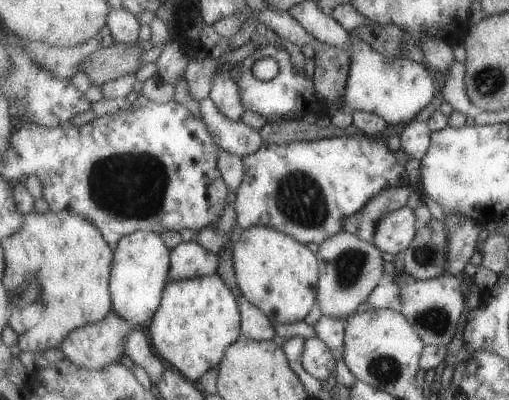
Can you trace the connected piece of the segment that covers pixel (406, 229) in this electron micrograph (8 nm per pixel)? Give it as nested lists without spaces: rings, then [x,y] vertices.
[[[410,207],[388,213],[378,223],[375,245],[386,253],[404,256],[415,243],[419,231],[417,222],[416,210]]]

